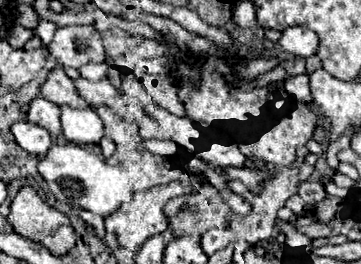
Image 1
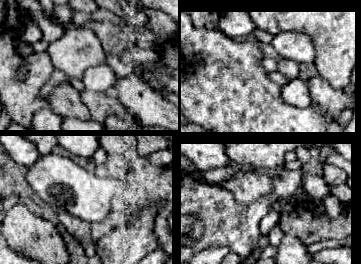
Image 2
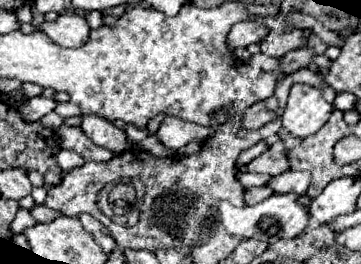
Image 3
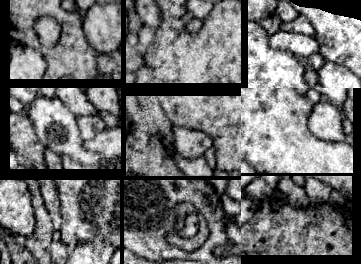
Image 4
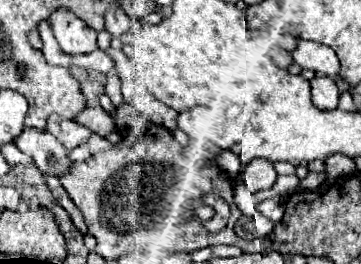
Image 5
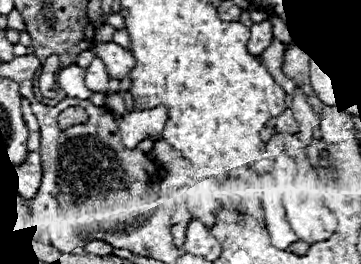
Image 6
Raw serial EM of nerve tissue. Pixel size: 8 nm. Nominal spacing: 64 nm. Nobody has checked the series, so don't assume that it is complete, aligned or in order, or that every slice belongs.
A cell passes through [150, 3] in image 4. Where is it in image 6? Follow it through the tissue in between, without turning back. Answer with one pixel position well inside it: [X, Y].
[284, 168]

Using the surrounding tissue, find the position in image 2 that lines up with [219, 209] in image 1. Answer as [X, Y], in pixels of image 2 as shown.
[205, 212]

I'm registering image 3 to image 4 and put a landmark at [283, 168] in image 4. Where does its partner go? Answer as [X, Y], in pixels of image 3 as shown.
[70, 90]

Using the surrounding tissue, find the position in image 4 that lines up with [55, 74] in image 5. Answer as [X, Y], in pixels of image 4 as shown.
[80, 46]

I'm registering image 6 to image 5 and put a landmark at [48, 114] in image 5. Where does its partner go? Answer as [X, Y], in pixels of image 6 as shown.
[228, 257]

